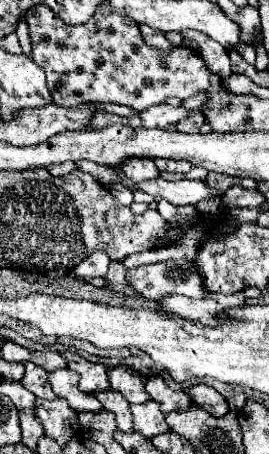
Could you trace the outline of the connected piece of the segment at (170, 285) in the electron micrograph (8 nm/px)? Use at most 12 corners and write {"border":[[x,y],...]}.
{"border":[[188,259],[128,269],[126,281],[152,301],[206,293]]}

